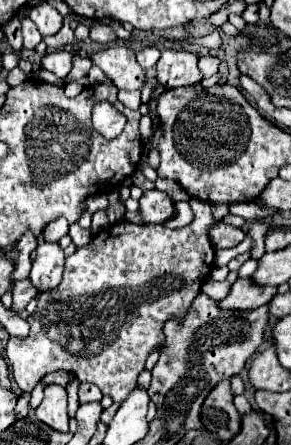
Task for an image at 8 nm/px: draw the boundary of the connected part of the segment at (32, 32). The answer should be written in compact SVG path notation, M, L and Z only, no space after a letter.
M25 16L25 18L21 20L21 26L23 26L23 46L29 48L29 50L33 50L33 48L41 42L43 36L39 34L37 26L33 24L33 20L31 20L29 16Z

